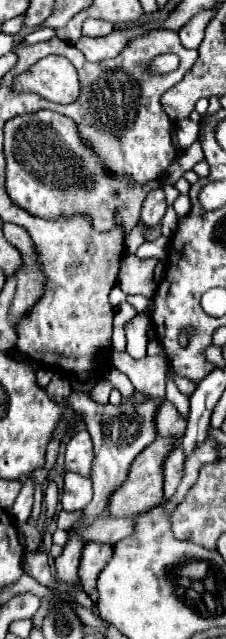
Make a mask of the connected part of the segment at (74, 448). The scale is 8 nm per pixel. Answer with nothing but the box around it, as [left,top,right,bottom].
[66,431,92,477]

